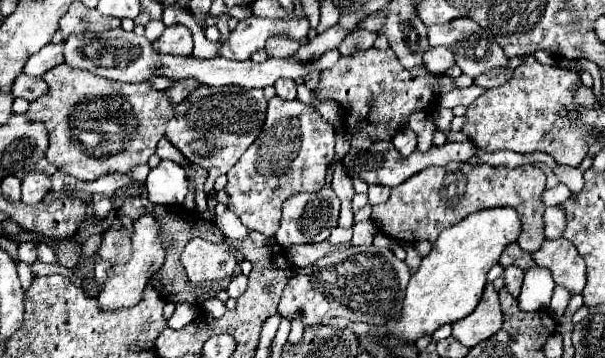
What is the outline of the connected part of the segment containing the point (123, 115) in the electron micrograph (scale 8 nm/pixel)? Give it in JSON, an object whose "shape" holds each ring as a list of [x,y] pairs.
{"shape":[[[68,64],[56,66],[54,70],[44,72],[40,78],[48,84],[48,92],[30,104],[26,116],[30,122],[42,122],[46,126],[46,160],[50,164],[80,180],[96,180],[104,174],[130,172],[134,166],[148,164],[148,158],[154,154],[158,140],[164,136],[166,120],[172,118],[172,102],[162,92],[154,90],[148,82],[114,82],[80,68],[72,68]]]}

